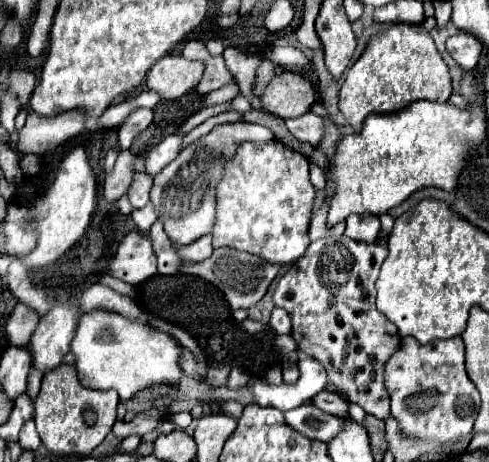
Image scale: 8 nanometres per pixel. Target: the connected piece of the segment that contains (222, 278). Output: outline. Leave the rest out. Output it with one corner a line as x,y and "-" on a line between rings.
217,248
213,250
213,260
205,260
199,264
183,264
185,272
195,274
195,276
209,276
209,282
215,284
221,292
227,288
227,302
233,310
237,308
251,308
255,306
267,292
269,284
275,280
279,266
277,264
269,264
265,260
261,260
259,256
247,254
247,252
237,252
231,248

